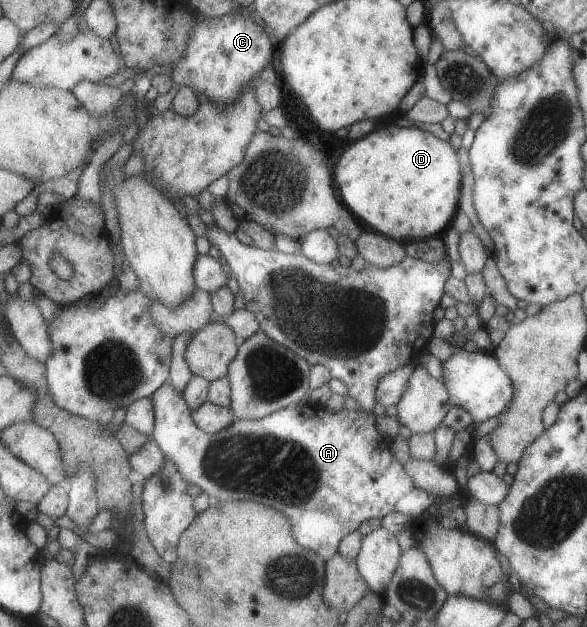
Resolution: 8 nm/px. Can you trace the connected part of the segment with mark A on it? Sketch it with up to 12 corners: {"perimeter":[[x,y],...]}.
{"perimeter":[[182,391],[153,438],[218,502],[282,511],[325,562],[414,487],[375,415],[302,403],[208,435]]}

